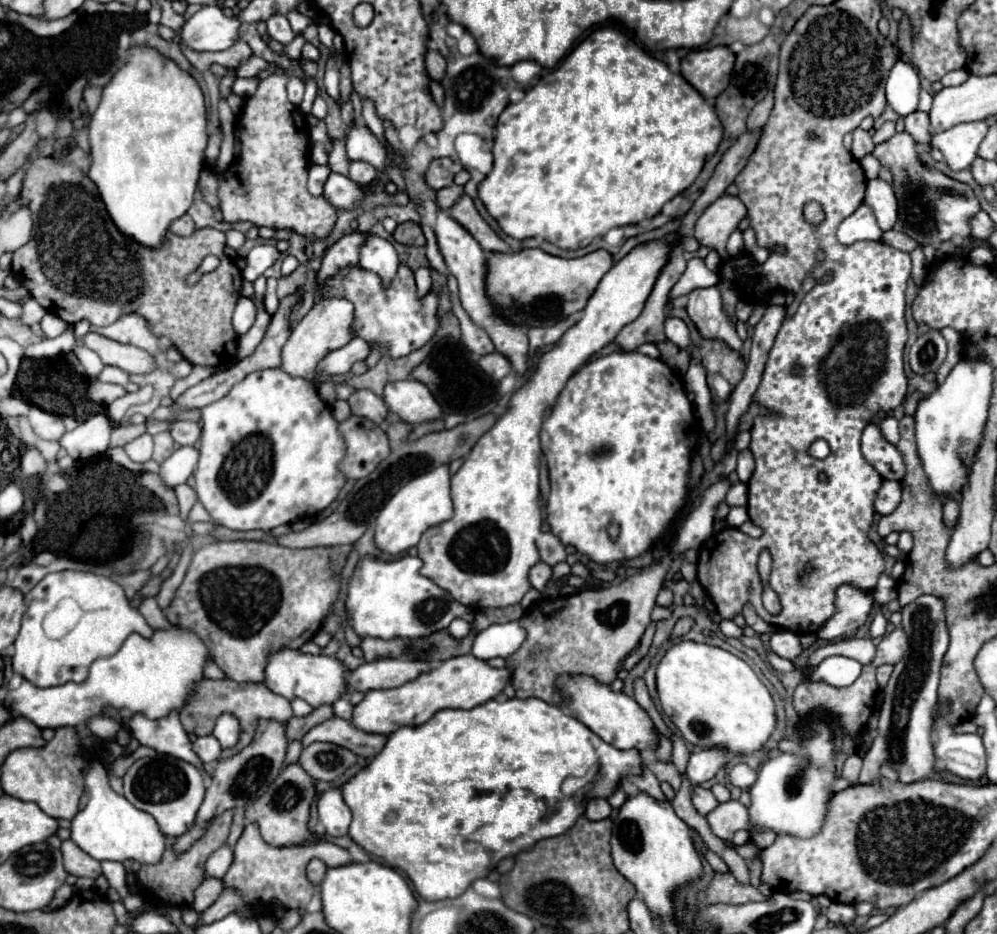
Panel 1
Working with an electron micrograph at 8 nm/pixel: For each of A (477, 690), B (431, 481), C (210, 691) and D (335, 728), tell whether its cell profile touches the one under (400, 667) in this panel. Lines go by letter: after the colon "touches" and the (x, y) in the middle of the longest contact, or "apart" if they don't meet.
A: touches (400, 684)
B: apart
C: apart
D: apart

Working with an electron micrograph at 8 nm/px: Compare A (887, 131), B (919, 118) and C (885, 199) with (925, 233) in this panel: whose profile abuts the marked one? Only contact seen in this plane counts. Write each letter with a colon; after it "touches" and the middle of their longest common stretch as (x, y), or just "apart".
A: touches (888, 138)
B: touches (911, 136)
C: touches (897, 203)

